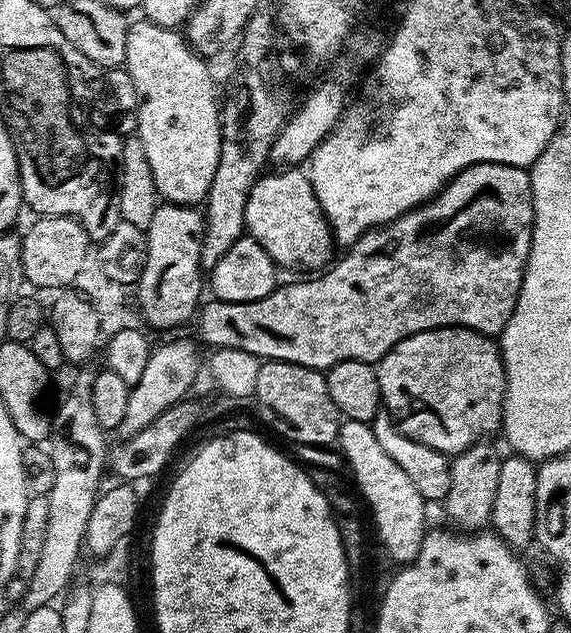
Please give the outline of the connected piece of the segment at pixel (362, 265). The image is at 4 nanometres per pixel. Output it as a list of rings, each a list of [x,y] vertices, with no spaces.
[[[473,164],[465,168],[456,178],[444,186],[440,194],[436,194],[430,202],[423,203],[408,214],[402,214],[397,220],[393,220],[388,226],[376,226],[362,234],[355,243],[346,247],[343,259],[336,261],[330,268],[324,269],[318,276],[311,276],[308,282],[291,282],[288,286],[276,285],[269,296],[261,300],[249,300],[248,302],[221,302],[211,300],[198,311],[200,343],[208,342],[208,347],[220,350],[221,348],[241,348],[241,352],[249,352],[261,360],[273,362],[288,362],[289,364],[301,364],[305,368],[322,370],[324,372],[332,366],[357,360],[358,362],[378,363],[395,345],[417,332],[436,330],[442,326],[467,326],[471,330],[477,330],[488,336],[502,335],[507,326],[509,316],[513,316],[513,308],[519,299],[523,273],[529,260],[529,248],[531,247],[531,229],[533,228],[533,196],[531,195],[531,176],[522,166],[510,166],[509,164]]]

